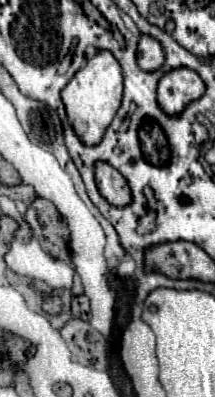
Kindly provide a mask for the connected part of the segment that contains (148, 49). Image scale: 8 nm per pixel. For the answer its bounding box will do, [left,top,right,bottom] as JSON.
[138,35,164,71]

